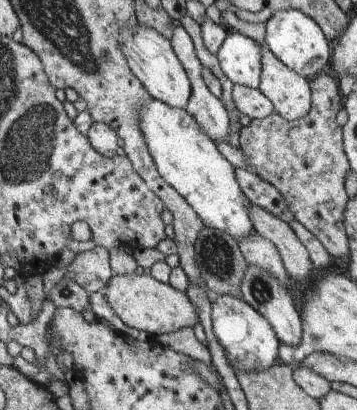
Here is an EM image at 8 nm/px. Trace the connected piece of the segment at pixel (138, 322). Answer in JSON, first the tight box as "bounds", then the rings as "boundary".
{"bounds":[101,271,198,338],"boundary":[[[141,271],[131,274],[111,275],[109,284],[101,291],[106,307],[111,307],[114,313],[131,328],[148,332],[151,338],[158,334],[169,334],[181,330],[185,326],[193,328],[198,316],[186,293],[175,290],[169,283],[155,280],[153,275]]]}

